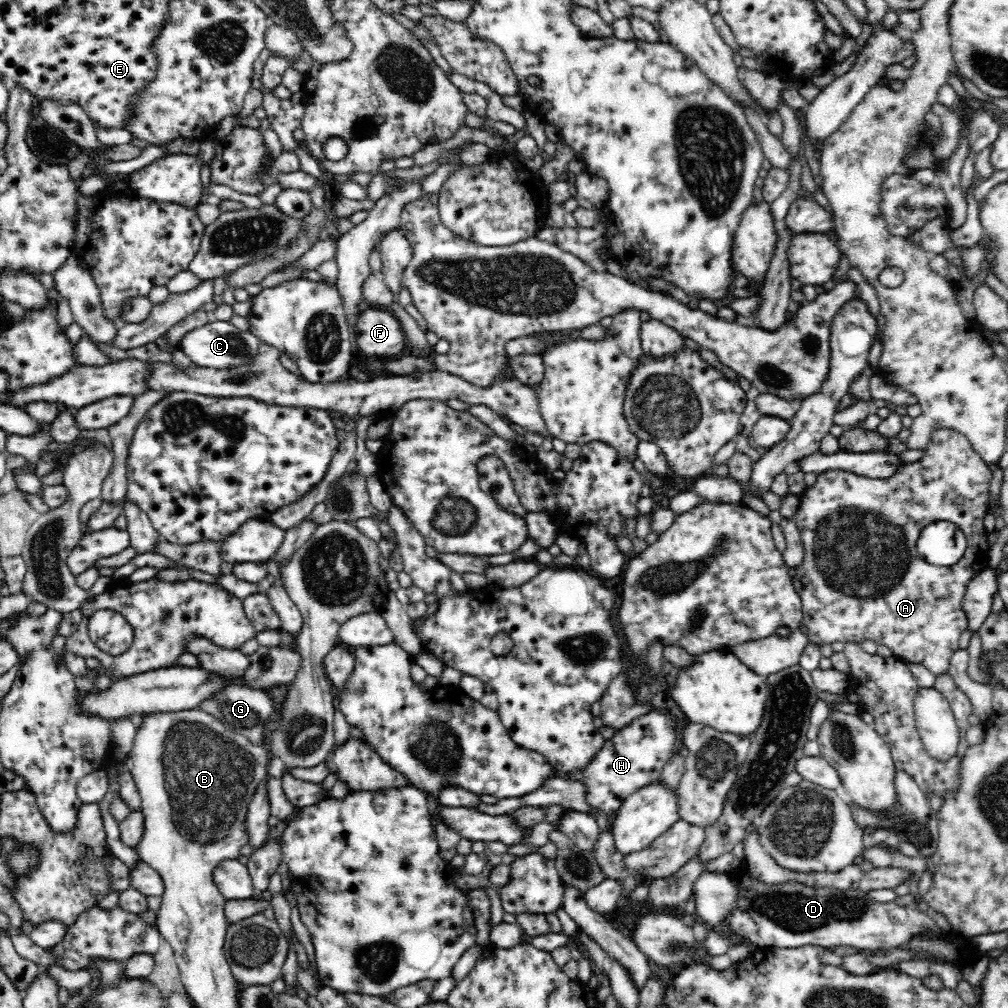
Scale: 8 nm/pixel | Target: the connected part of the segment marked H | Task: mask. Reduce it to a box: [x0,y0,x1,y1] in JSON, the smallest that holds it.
[570,711,676,818]

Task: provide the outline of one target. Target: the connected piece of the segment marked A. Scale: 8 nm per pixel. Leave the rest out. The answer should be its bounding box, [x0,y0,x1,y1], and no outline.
[791,426,993,675]

